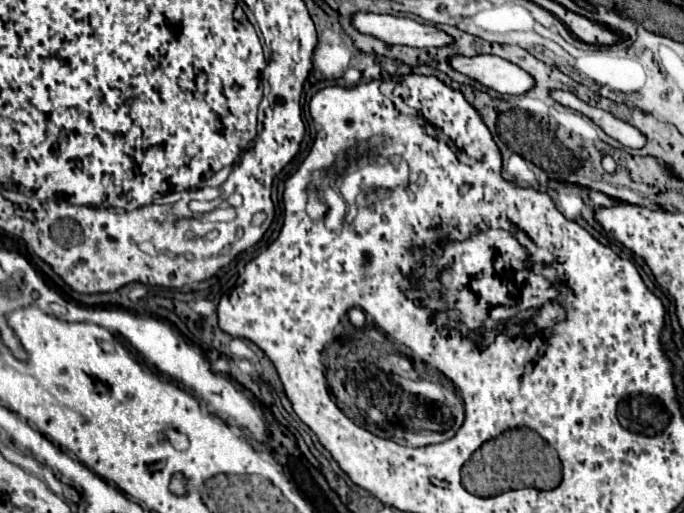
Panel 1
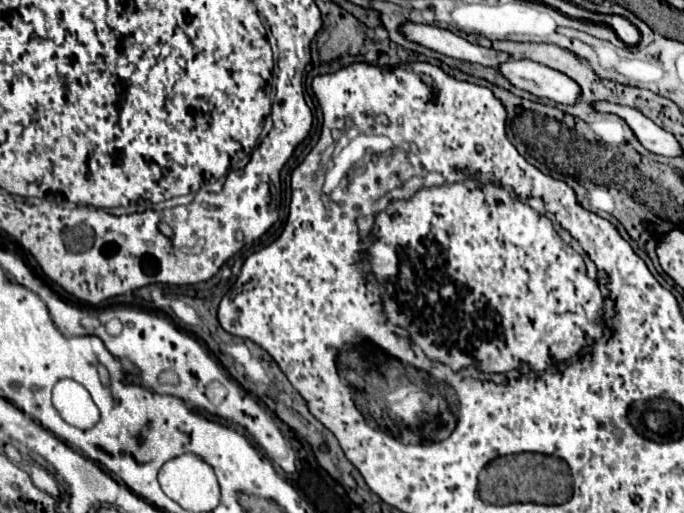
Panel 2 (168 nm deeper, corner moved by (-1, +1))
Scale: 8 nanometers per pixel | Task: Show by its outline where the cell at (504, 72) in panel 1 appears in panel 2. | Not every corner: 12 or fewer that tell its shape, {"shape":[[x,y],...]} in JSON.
{"shape":[[533,60],[499,70],[513,86],[559,104],[575,104],[581,86]]}

